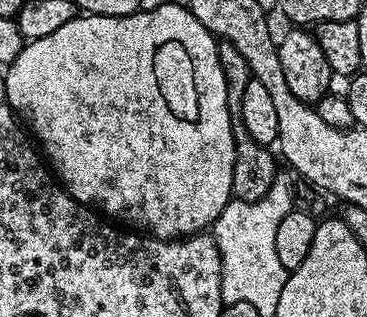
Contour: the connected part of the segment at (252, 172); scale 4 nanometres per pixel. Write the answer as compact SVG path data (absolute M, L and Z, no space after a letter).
M226 41L219 43L218 61L222 64L224 104L230 112L230 128L234 132L234 148L236 149L236 163L232 177L232 198L247 202L262 200L262 196L266 196L266 192L270 192L276 179L278 173L277 155L275 153L272 155L273 151L269 147L258 144L258 140L254 140L254 136L250 136L250 132L246 132L246 123L242 121L242 96L246 93L246 84L250 84L252 79L250 64L246 64L246 56L242 56L242 52L238 52L238 48L234 48L234 44Z

